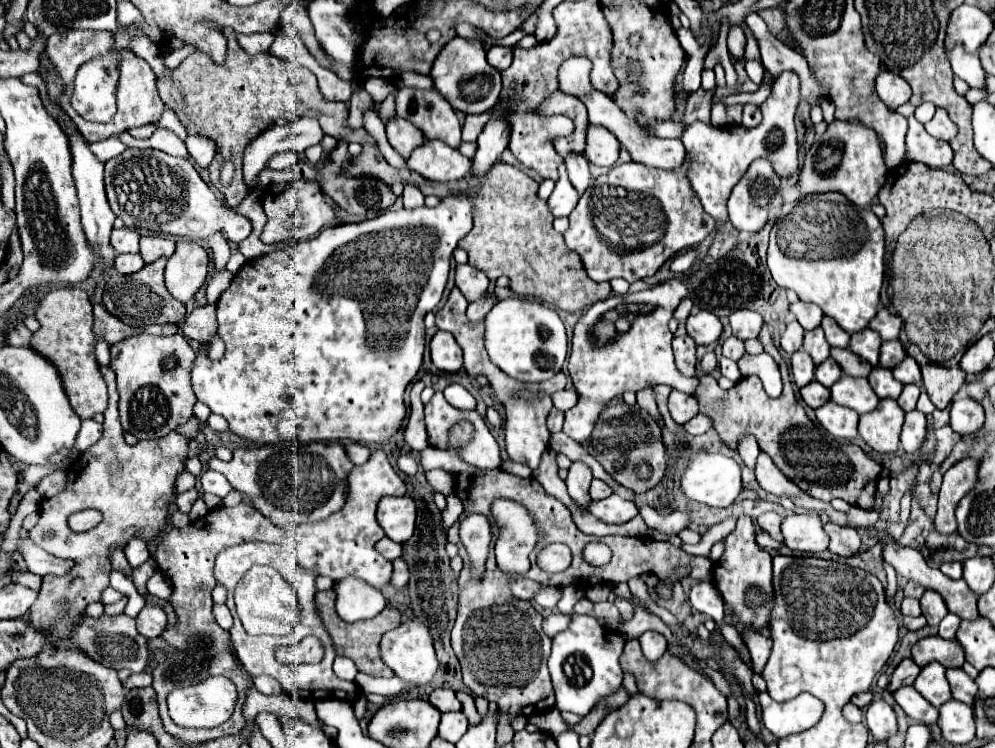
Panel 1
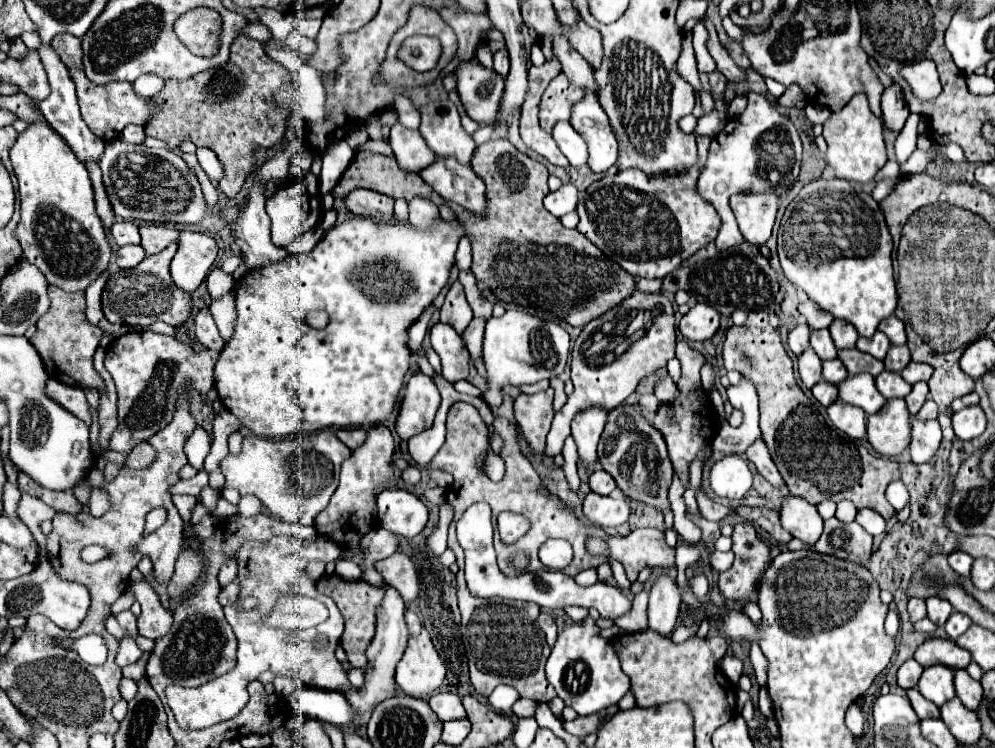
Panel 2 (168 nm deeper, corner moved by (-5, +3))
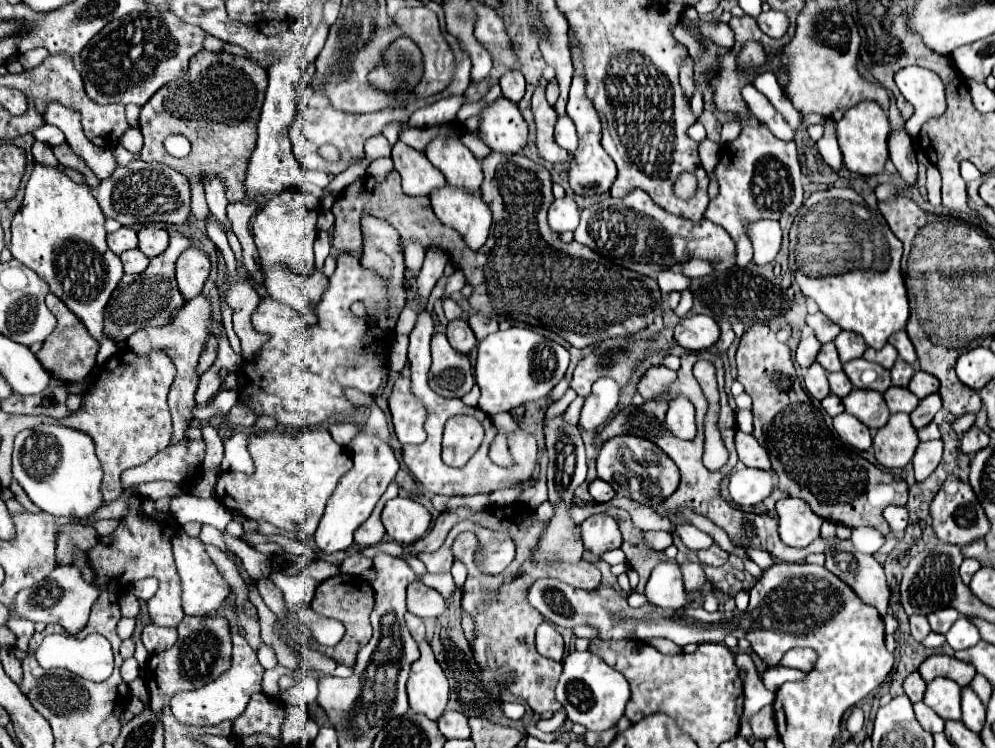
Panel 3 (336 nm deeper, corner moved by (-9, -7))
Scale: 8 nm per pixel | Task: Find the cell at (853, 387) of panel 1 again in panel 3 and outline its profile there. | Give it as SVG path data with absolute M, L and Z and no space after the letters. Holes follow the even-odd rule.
M852 390L842 402L844 402L848 414L856 416L862 424L866 424L872 430L882 428L890 418L888 406L886 406L886 402L884 402L880 392Z

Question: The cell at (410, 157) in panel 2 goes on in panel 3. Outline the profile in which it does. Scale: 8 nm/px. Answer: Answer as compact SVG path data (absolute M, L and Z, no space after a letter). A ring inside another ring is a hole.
M400 140L392 148L392 162L394 170L402 176L402 188L408 196L430 196L434 190L446 186L444 174L424 154Z

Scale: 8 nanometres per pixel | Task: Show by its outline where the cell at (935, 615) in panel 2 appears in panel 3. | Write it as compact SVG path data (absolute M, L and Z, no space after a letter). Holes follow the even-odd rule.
M944 608L944 610L936 610L936 612L928 614L928 622L930 622L932 630L938 634L946 634L958 618L960 618L960 614L954 608Z

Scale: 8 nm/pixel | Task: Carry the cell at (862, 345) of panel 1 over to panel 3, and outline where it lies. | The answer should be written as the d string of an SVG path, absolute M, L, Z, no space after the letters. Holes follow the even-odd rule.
M886 344L882 350L872 350L872 348L868 348L868 350L864 352L864 358L866 358L868 362L876 362L876 364L880 364L880 366L884 366L884 368L890 370L890 368L896 364L898 354L896 354L896 348L894 348L894 346Z

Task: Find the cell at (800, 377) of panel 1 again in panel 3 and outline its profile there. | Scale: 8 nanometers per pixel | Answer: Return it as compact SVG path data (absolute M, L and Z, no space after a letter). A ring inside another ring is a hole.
M814 362L808 370L806 370L806 376L804 376L804 384L806 384L806 390L810 396L814 396L816 400L822 400L830 394L830 388L828 388L828 380L826 380L826 370Z

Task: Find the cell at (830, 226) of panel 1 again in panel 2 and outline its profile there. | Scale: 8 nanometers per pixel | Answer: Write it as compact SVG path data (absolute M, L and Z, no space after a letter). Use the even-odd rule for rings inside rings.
M814 180L800 190L800 194L788 204L780 230L778 230L778 256L784 276L802 288L810 300L834 318L848 320L860 336L872 336L880 320L894 314L898 304L894 274L892 274L892 236L886 228L882 210L872 196L866 194L866 202L858 196L852 182L846 180Z

